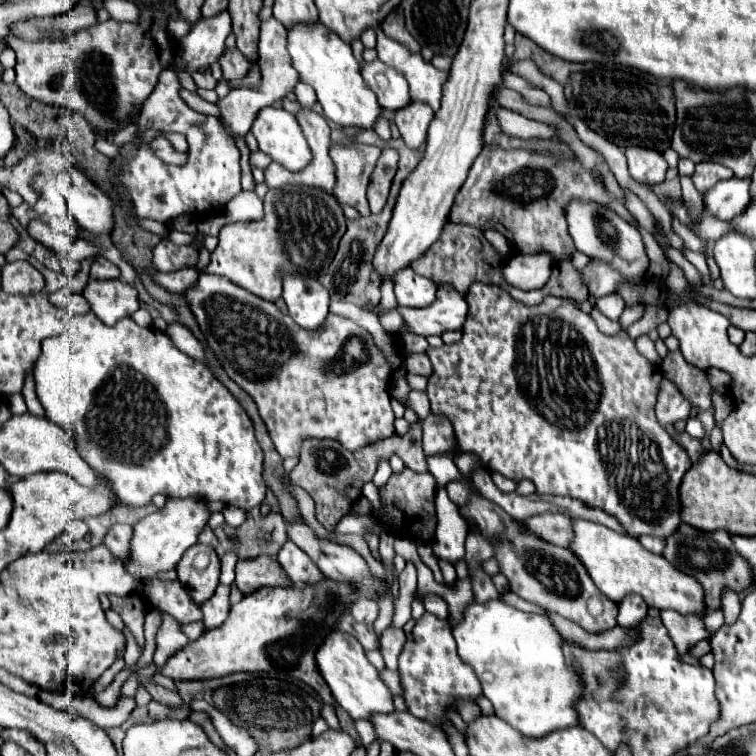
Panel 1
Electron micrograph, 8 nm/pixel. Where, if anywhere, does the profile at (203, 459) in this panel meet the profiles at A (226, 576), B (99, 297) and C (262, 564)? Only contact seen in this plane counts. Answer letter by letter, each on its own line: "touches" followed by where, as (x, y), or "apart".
A: apart
B: touches (106, 323)
C: apart

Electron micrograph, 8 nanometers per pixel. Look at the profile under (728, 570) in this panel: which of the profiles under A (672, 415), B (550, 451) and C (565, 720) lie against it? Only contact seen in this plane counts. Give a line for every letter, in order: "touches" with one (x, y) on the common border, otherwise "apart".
A: apart
B: touches (675, 530)
C: apart

